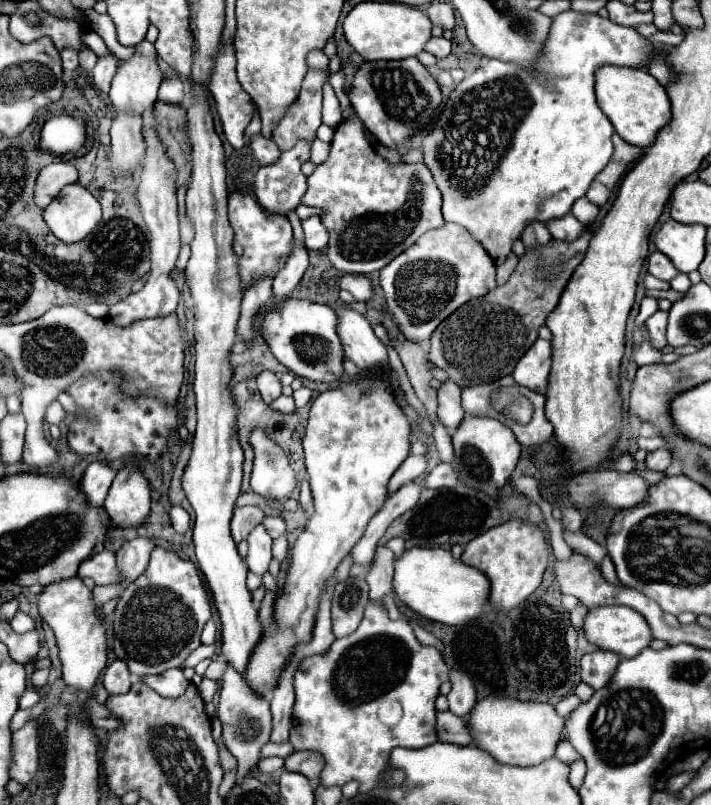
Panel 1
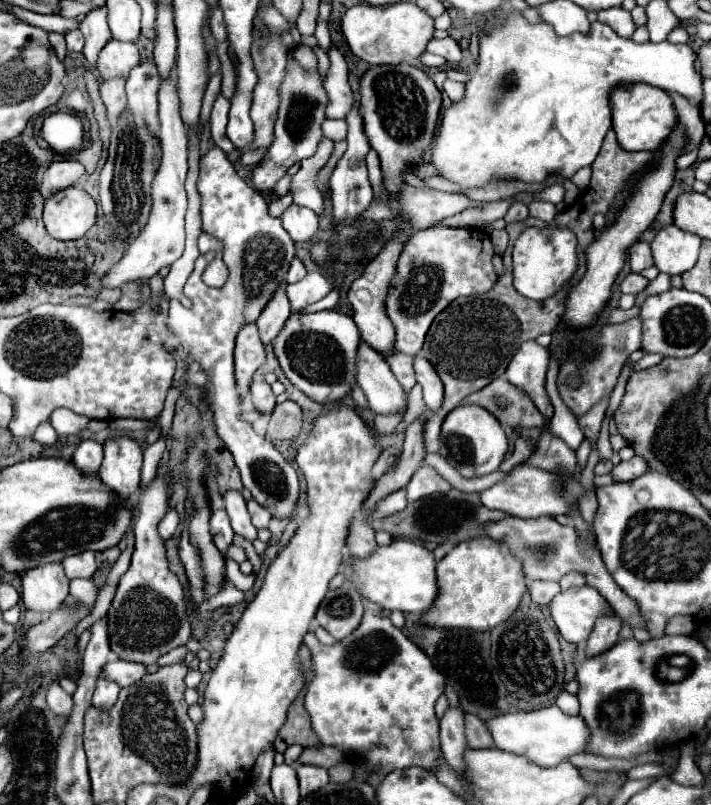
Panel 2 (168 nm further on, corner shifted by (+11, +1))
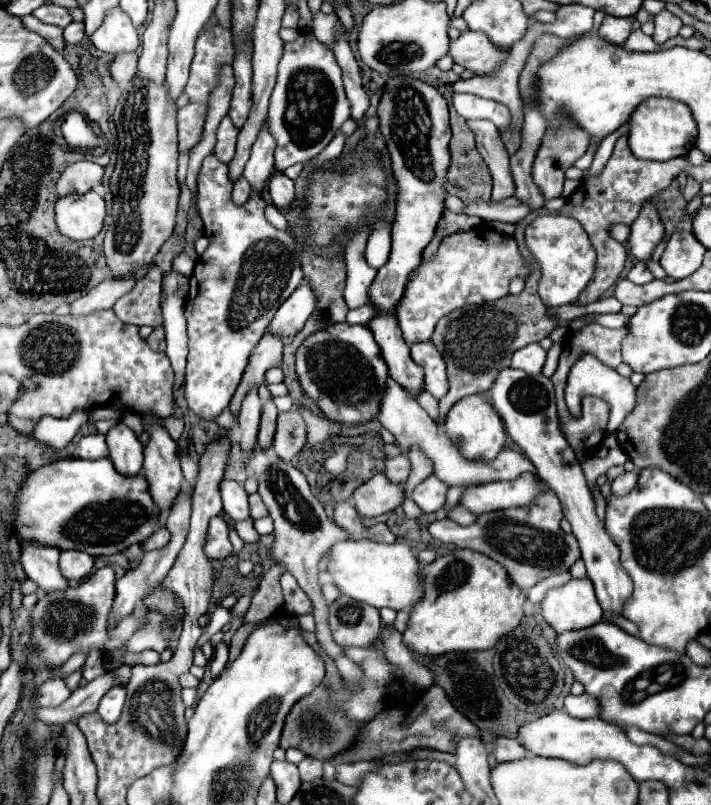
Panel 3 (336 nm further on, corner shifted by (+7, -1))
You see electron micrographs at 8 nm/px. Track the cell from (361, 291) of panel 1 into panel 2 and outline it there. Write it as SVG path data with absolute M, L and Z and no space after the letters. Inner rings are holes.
M308 272L308 276L296 284L286 286L286 296L292 306L292 314L304 310L308 304L322 300L332 290L332 284L320 272Z

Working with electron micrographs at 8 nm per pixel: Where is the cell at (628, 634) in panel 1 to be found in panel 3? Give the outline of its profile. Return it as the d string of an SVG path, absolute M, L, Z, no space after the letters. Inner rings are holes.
M588 578L570 580L550 590L542 602L542 614L558 634L590 628L602 620L602 610Z

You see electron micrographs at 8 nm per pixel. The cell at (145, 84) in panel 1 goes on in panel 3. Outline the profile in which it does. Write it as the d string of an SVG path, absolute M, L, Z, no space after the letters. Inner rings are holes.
M120 8L108 14L104 24L96 30L96 34L92 34L90 40L100 52L108 56L136 52L140 46L138 30L132 26L130 18Z

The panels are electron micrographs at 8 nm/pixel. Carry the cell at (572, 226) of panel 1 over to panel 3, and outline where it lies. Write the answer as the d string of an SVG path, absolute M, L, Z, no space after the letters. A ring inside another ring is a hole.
M562 128L560 132L548 132L532 164L534 184L540 188L544 200L560 198L564 172L586 152L588 134L578 128Z

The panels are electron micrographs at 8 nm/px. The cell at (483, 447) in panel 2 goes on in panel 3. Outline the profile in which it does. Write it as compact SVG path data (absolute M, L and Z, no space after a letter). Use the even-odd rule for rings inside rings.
M474 394L472 398L462 398L456 406L452 406L442 430L456 444L460 454L468 460L486 460L486 462L494 460L506 444L506 432L502 426L502 418L496 414L490 402L486 402L478 394Z

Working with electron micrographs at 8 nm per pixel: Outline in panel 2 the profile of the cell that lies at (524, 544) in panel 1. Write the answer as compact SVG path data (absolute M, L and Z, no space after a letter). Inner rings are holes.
M478 536L452 548L436 564L438 596L422 614L422 624L434 628L464 628L472 632L486 632L502 624L518 608L524 592L526 578L520 560L516 560L506 546L490 540L488 536Z

